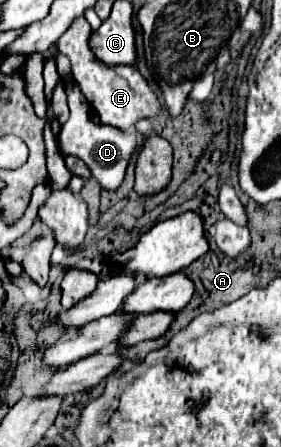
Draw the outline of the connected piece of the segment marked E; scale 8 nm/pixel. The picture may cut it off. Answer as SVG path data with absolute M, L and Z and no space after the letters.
M80 16L58 38L56 46L60 54L66 54L70 58L74 80L80 84L88 104L98 114L100 122L112 124L120 130L130 130L134 128L138 120L158 116L162 112L162 104L158 102L156 92L148 86L148 80L138 72L138 68L136 66L106 66L94 56L94 50L90 48L90 38L92 38L92 28L86 22L86 18Z

